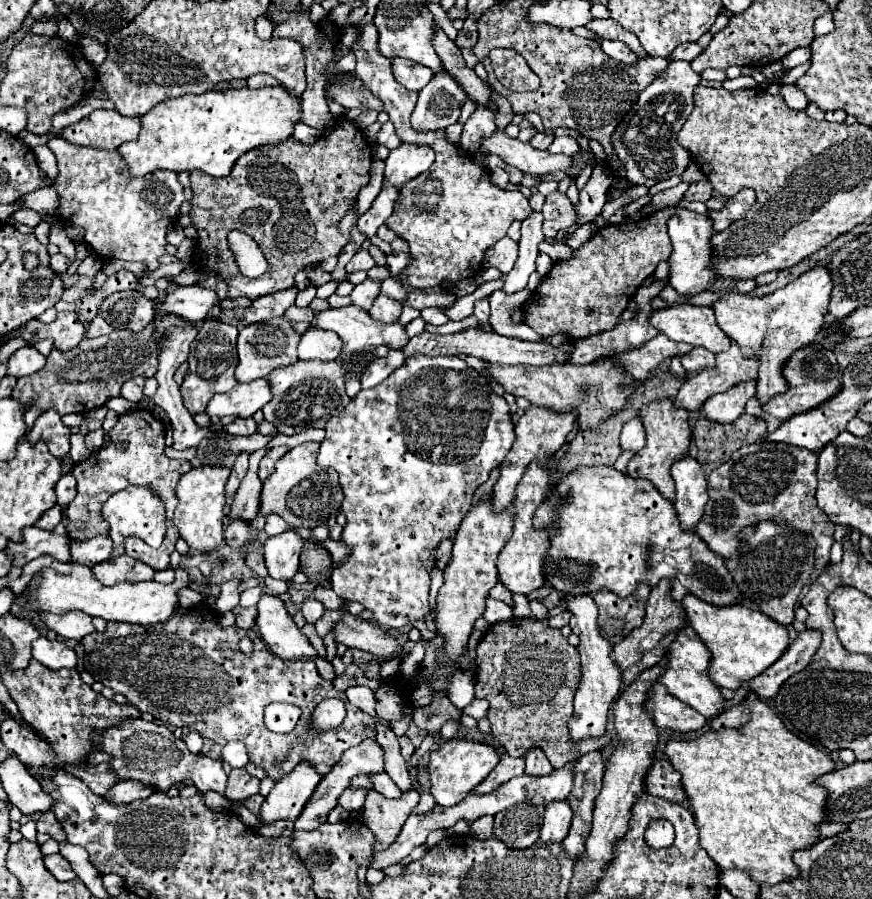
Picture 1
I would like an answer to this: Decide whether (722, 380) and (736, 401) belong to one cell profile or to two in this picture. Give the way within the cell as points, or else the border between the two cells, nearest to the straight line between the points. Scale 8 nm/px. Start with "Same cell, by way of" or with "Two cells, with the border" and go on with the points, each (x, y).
Two cells, with the border (701, 411), (703, 404), (712, 395), (733, 390), (740, 383), (757, 380)

